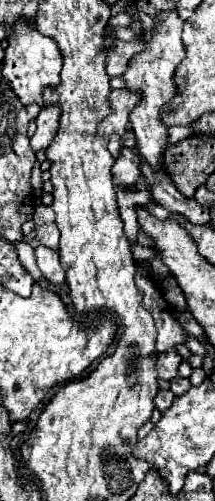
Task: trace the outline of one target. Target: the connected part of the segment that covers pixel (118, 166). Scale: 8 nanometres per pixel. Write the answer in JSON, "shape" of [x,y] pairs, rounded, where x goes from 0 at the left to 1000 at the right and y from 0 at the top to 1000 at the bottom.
{"shape":[[[567,295],[521,327],[521,355],[540,371],[605,371],[651,359],[651,315],[605,295]]]}

